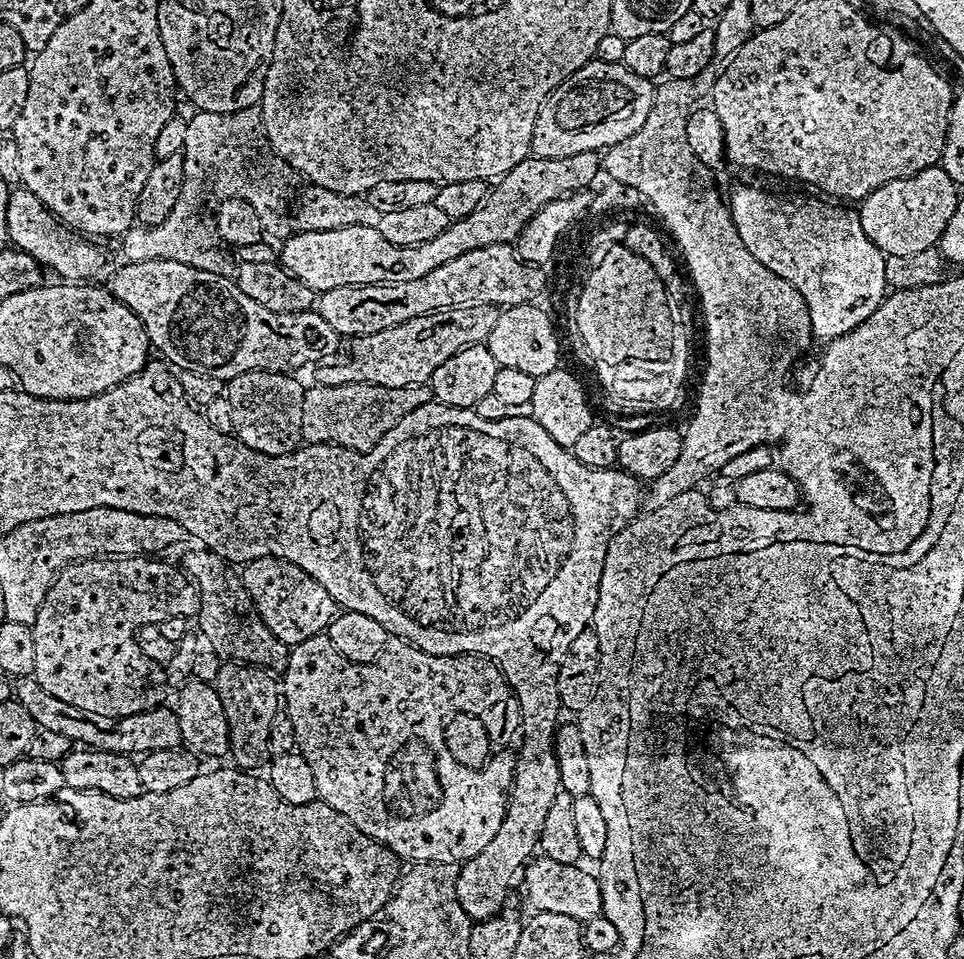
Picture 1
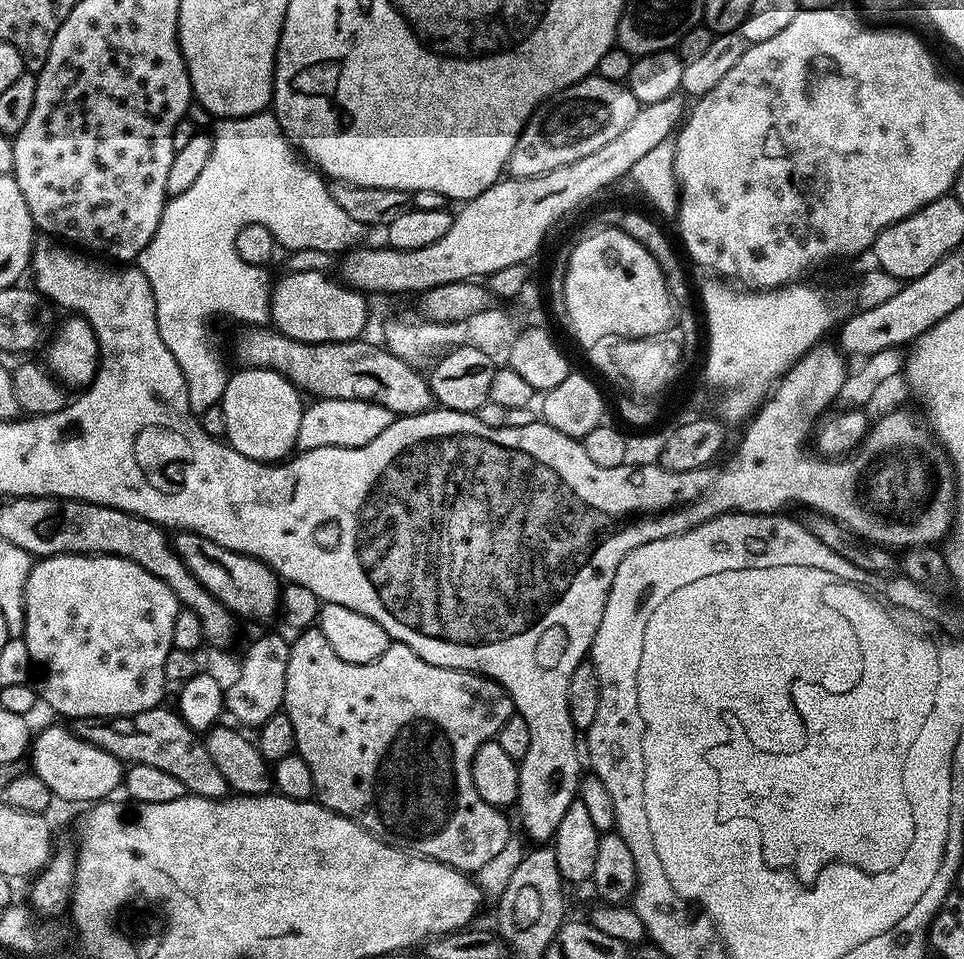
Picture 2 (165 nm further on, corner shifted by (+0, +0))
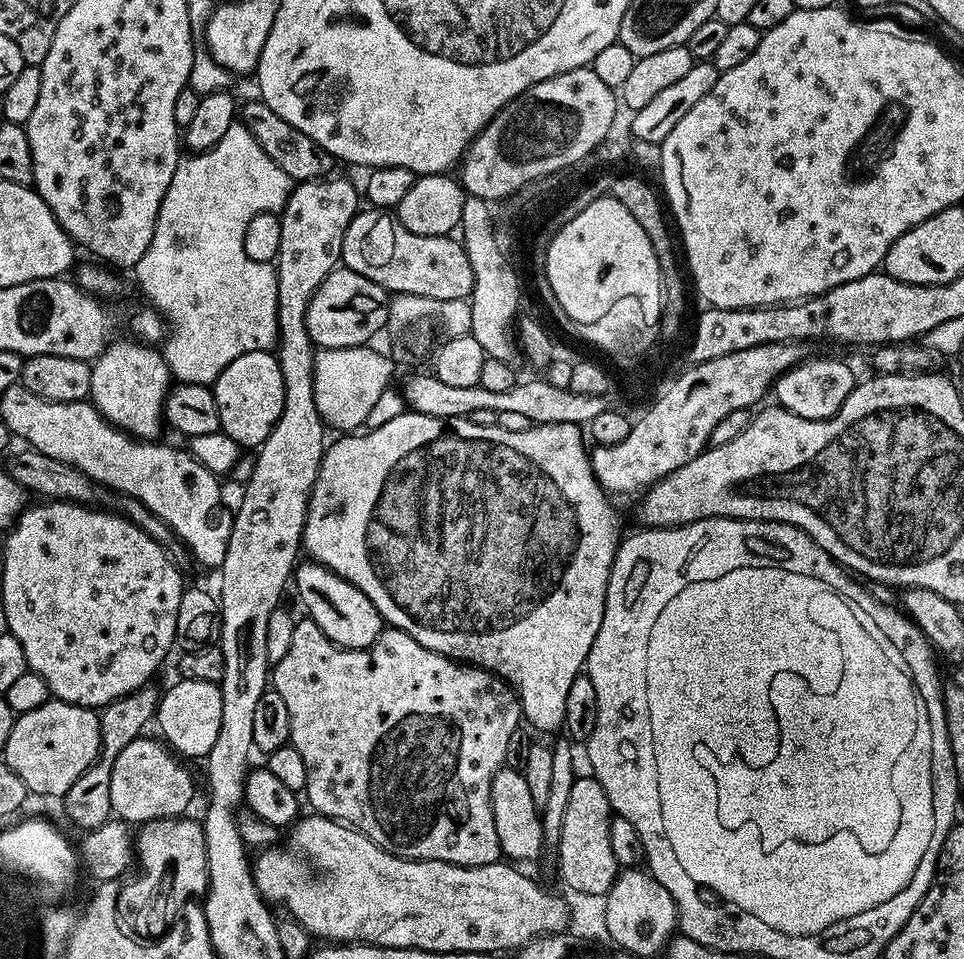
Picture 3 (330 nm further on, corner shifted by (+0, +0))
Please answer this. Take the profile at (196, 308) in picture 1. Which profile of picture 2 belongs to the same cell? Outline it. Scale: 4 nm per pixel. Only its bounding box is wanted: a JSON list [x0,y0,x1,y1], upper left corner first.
[236,326,434,414]

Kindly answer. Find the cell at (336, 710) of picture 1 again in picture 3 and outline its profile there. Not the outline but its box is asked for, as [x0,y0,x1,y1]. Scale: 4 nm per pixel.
[270,618,522,868]

